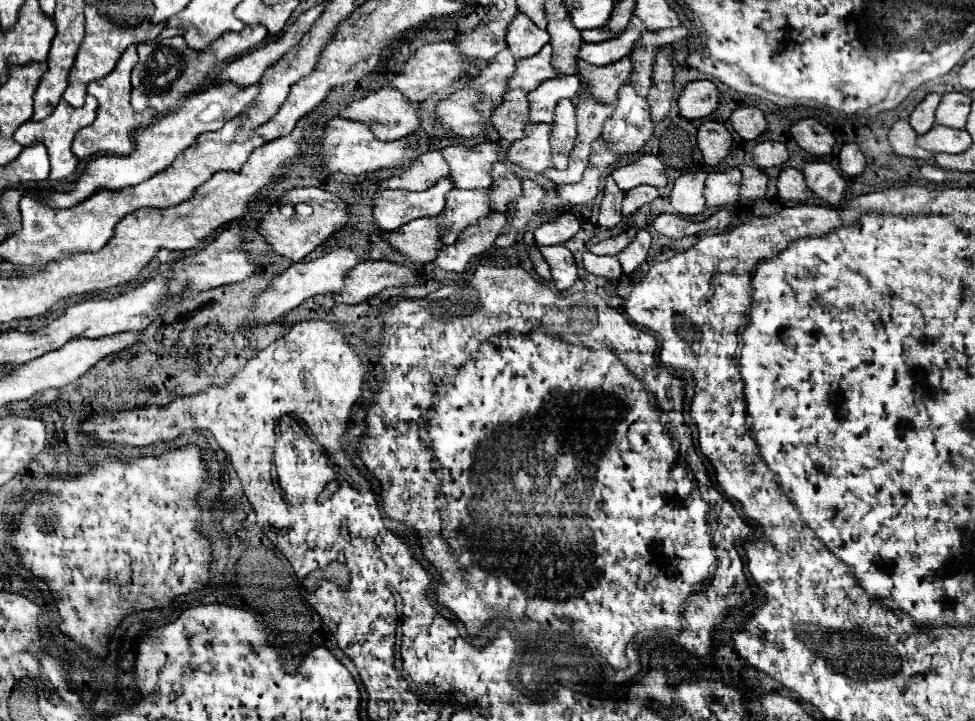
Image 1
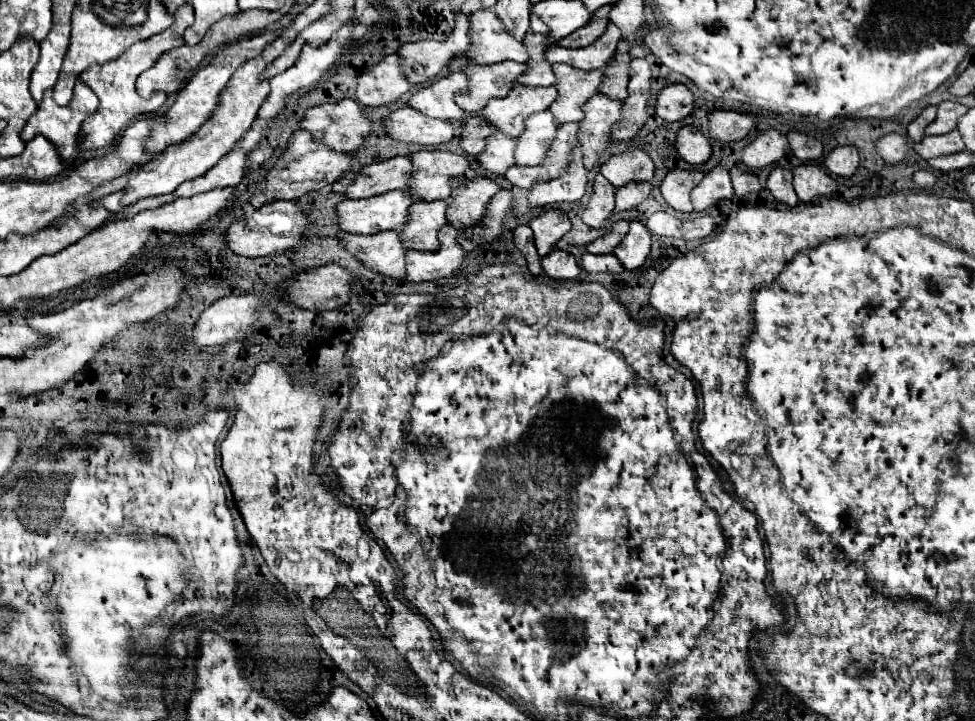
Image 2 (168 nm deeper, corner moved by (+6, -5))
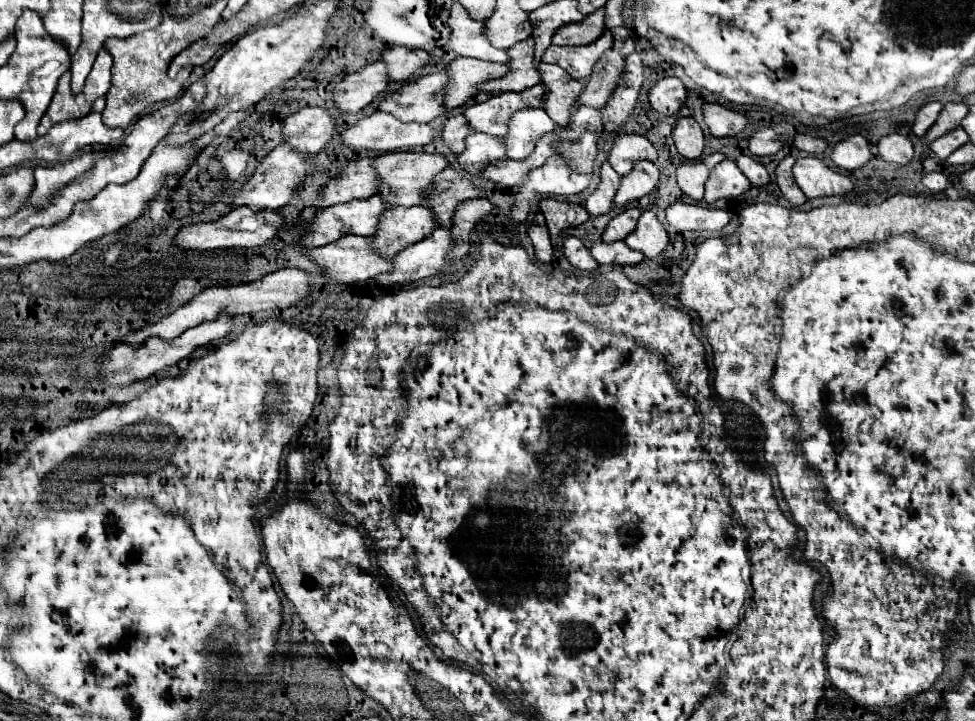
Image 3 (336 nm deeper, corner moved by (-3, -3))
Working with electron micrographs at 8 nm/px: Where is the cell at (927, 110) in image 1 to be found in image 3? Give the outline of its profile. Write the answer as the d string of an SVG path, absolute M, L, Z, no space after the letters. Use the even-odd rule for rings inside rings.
M928 102L928 104L924 104L924 106L918 110L918 114L916 114L916 120L914 120L914 124L912 124L912 132L914 132L916 136L924 136L926 130L936 122L940 110L942 110L942 104L940 104L940 102Z

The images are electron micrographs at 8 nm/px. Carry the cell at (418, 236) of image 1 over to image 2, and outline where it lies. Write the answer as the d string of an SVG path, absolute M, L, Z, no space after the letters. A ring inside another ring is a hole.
M387 230L369 236L339 232L339 240L371 270L391 278L405 278L405 248L399 232Z

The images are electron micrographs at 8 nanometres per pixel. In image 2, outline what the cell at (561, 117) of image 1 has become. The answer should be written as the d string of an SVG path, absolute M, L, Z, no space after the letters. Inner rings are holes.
M551 110L533 114L531 118L527 118L525 126L525 132L517 140L515 160L519 166L539 166L543 164L547 148L551 148L551 142L555 140L559 126L555 124Z

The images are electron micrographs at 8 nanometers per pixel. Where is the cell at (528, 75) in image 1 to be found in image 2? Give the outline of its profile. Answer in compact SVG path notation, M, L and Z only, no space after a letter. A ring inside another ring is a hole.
M499 62L491 66L471 66L463 68L469 74L467 94L457 94L455 102L471 112L481 112L491 98L505 98L517 84L517 78L527 72L527 64L519 62Z

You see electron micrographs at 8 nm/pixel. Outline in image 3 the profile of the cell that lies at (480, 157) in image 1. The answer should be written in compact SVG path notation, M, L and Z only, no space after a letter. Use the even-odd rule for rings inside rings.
M392 152L382 154L374 160L376 174L380 176L380 192L378 196L384 196L388 204L392 206L418 206L424 204L424 192L432 188L432 178L442 172L448 162L442 156L426 154L426 152Z

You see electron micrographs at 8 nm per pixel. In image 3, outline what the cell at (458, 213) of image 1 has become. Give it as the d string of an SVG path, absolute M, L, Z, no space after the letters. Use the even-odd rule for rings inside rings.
M392 206L384 216L380 216L380 228L376 230L376 248L384 252L384 256L396 256L402 248L420 242L436 228L434 212L426 206Z

